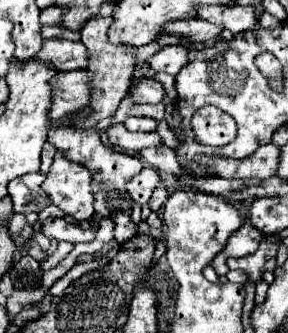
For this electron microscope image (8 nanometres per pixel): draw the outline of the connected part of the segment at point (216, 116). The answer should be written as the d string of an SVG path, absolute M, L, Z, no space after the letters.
M215 106L199 108L191 120L191 126L195 130L197 142L209 146L225 146L237 134L235 120L231 120L231 116L223 114Z

